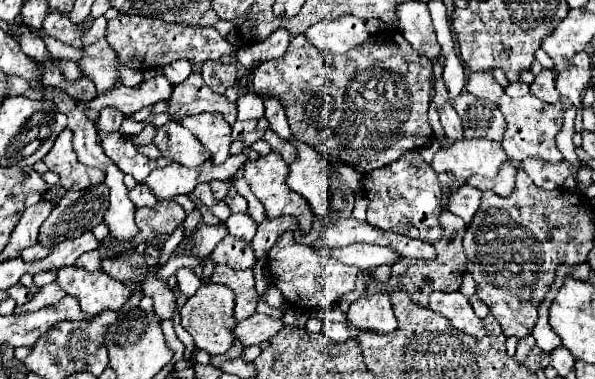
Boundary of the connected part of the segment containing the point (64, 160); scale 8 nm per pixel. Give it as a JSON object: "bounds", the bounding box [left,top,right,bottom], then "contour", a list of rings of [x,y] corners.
{"bounds":[43,130,103,190],"contour":[[[63,130],[59,134],[59,140],[55,140],[51,152],[43,158],[47,168],[55,174],[59,174],[59,186],[65,190],[83,190],[89,186],[97,186],[103,182],[103,172],[83,166],[73,150],[71,144],[71,130]]]}

